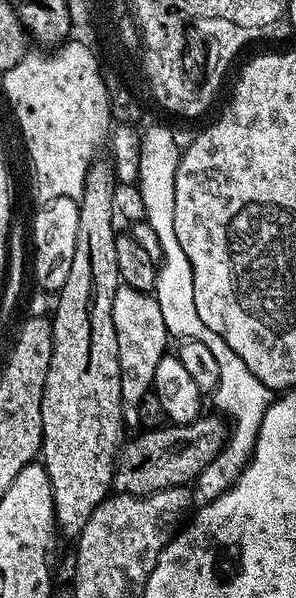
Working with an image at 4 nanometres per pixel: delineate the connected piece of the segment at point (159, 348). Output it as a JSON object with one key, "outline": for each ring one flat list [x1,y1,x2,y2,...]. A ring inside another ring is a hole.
{"outline":[[119,285,116,289,116,297,112,301,112,321,116,325,122,374,122,416,127,424,132,425,138,419,138,402,151,394,156,365,160,365,162,356,168,351,168,336,164,317,160,317,160,305,153,294,125,285]]}

